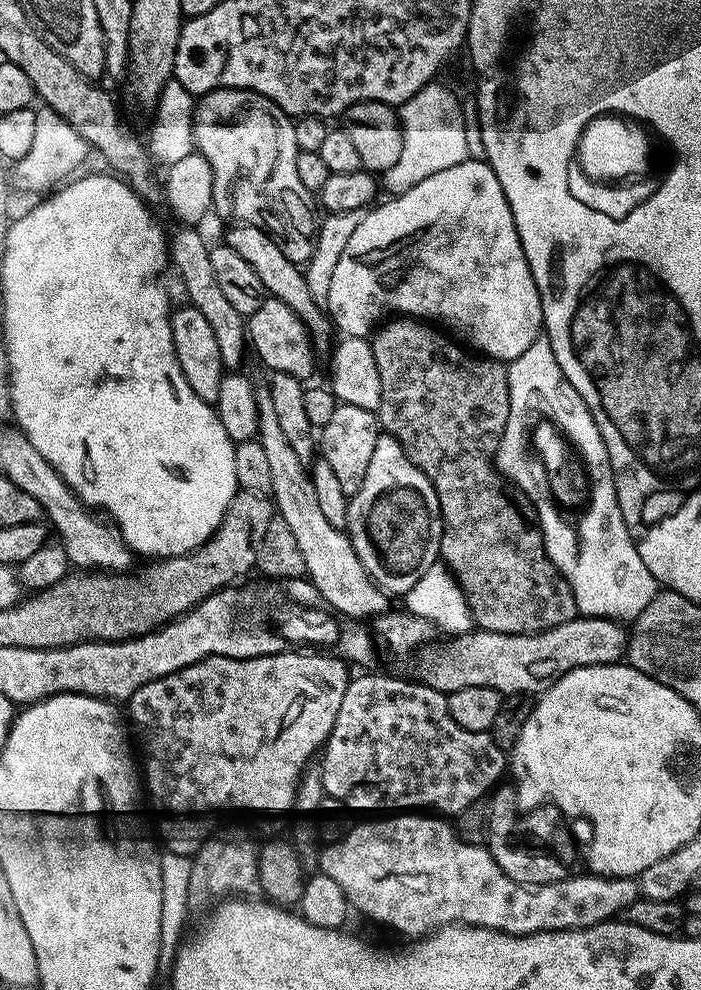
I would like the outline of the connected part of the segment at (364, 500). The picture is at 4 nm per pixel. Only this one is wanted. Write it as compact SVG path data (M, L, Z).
M382 434L374 442L374 454L370 457L369 468L366 469L366 479L358 494L350 497L348 522L358 562L362 562L377 588L385 593L407 594L414 582L418 582L418 578L422 578L422 574L426 574L426 570L430 570L430 566L440 560L440 539L444 523L440 517L438 494L430 478L426 478L426 474L422 474L422 470L418 470L418 466L410 462L406 450L402 450L393 436Z

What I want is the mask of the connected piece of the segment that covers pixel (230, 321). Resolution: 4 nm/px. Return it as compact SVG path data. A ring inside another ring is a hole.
M180 226L176 233L171 233L168 240L168 259L170 267L178 270L182 274L182 283L186 285L188 304L193 308L202 310L202 315L206 317L206 322L210 322L210 327L214 329L214 339L218 342L218 350L222 354L222 362L225 369L236 370L244 360L244 351L249 351L248 329L246 327L246 317L238 310L234 310L234 305L226 298L226 293L218 283L218 277L214 275L214 269L210 262L212 248L204 241L204 236L192 226Z

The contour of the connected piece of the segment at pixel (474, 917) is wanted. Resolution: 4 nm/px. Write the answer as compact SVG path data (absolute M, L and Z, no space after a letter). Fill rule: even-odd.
M392 814L387 818L368 818L365 824L353 823L347 832L339 838L333 839L333 844L321 847L318 852L320 860L319 871L334 881L342 888L348 897L349 905L356 908L364 916L369 916L372 920L377 920L380 924L389 924L396 932L408 936L404 938L419 938L427 936L436 931L437 928L451 926L454 924L468 924L471 928L496 928L499 932L514 934L515 936L525 936L535 932L557 932L567 928L589 928L595 924L600 924L603 920L610 920L619 917L625 908L630 906L630 902L639 900L641 897L639 883L630 876L597 876L595 874L583 874L584 876L569 875L566 880L559 880L553 884L538 884L531 888L526 884L514 882L494 862L494 858L489 854L487 847L478 844L467 844L456 832L455 827L447 819L437 818L432 814Z

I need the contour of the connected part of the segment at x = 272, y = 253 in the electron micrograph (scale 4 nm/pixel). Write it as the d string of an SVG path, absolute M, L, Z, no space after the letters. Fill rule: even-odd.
M236 222L231 227L232 229L225 234L223 243L230 250L234 250L234 254L240 255L245 262L250 262L250 266L254 266L254 274L258 274L258 282L262 282L268 296L286 302L286 306L290 306L290 310L294 310L294 314L302 318L302 322L312 334L317 353L327 353L330 348L328 339L334 336L334 325L327 311L322 307L321 301L316 300L314 294L310 294L310 286L306 286L301 265L290 262L290 258L282 254L280 241L258 226Z

